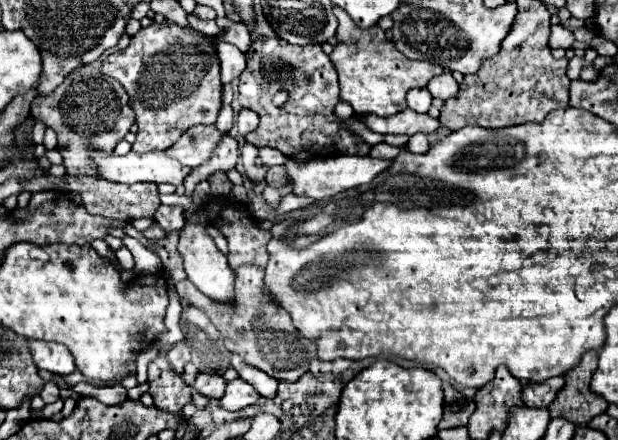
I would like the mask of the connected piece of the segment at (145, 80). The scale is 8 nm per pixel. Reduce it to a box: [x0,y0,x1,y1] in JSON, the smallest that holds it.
[102,21,222,153]

